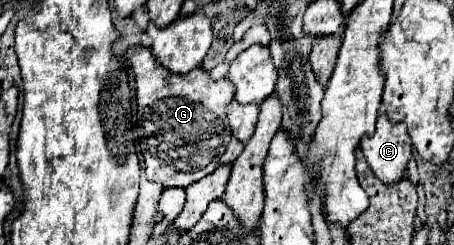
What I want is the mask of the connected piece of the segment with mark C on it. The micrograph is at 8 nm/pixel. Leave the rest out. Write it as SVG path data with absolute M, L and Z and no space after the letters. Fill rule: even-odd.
M381 114L377 118L375 134L361 140L361 150L369 168L383 184L393 186L405 178L413 152L405 124L391 124L387 116Z

